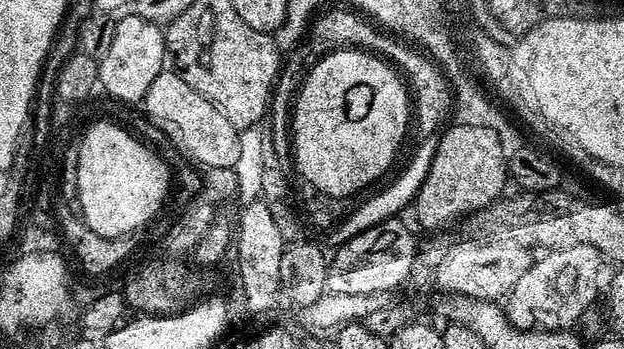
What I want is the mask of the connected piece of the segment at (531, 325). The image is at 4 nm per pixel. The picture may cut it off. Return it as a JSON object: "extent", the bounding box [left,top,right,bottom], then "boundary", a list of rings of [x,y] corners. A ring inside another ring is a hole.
{"extent":[504,245,604,331],"boundary":[[[573,245],[553,251],[546,251],[539,259],[531,260],[528,271],[512,287],[509,297],[505,298],[504,308],[506,317],[517,329],[543,329],[556,331],[557,329],[570,329],[577,326],[578,320],[588,308],[596,305],[598,300],[598,280],[602,277],[602,263],[604,256],[601,251],[591,245]]]}

